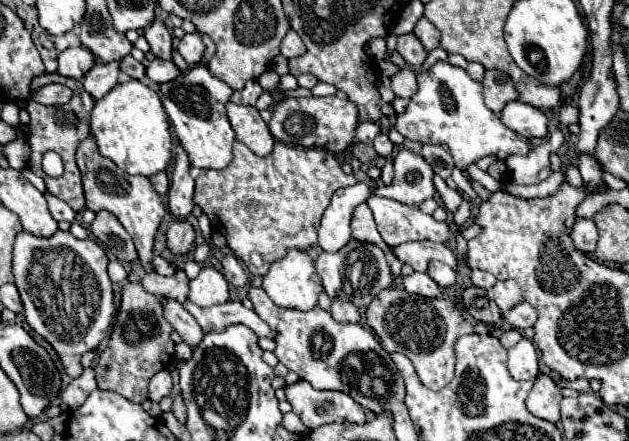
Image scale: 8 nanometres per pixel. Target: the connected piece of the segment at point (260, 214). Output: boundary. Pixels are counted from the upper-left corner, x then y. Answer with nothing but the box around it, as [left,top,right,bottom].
[191,141,355,275]

